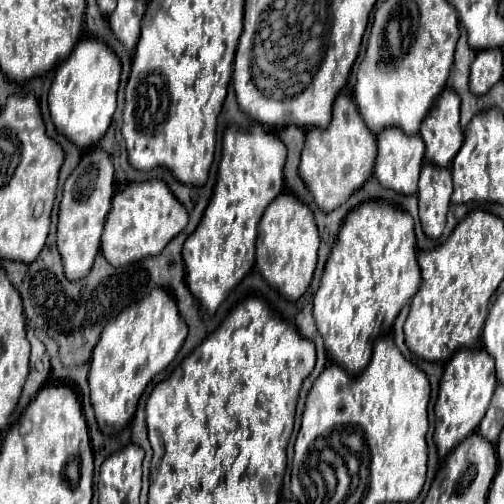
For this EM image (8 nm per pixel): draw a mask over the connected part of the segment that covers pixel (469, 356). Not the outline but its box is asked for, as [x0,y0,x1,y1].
[435,349,497,459]

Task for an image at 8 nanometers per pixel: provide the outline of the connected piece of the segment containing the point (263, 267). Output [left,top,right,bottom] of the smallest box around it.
[255,193,321,301]

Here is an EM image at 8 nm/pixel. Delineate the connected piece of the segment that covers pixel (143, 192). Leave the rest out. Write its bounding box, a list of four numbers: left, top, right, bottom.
[101,179,189,265]

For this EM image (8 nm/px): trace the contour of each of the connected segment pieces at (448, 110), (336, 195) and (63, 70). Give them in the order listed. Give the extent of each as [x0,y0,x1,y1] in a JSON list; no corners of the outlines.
[[421,87,463,167],[299,93,377,211],[49,37,121,149]]

